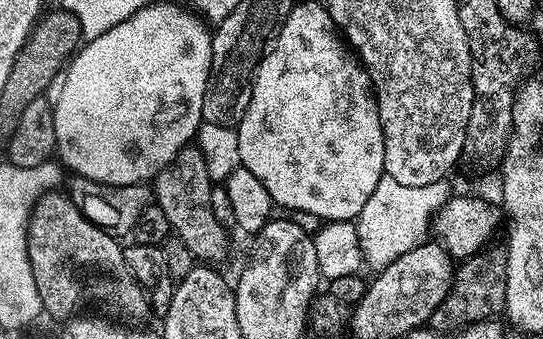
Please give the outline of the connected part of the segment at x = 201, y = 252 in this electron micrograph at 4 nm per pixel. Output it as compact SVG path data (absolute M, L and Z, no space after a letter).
M195 145L184 147L172 161L165 166L157 178L152 180L153 198L156 206L163 209L170 228L193 254L194 260L205 265L221 265L229 251L225 240L227 228L215 221L211 213L211 193L215 186L207 173L207 161Z

